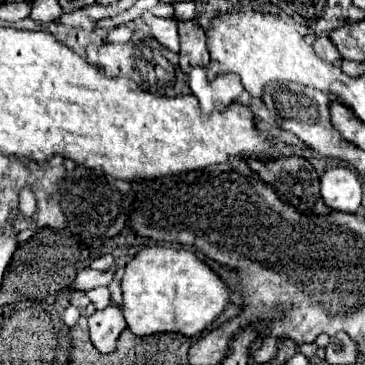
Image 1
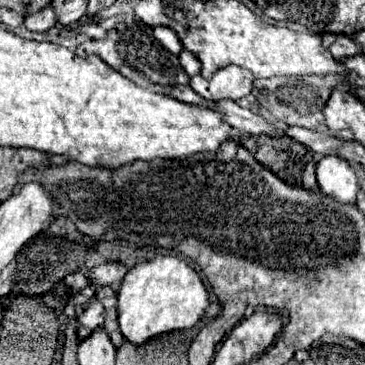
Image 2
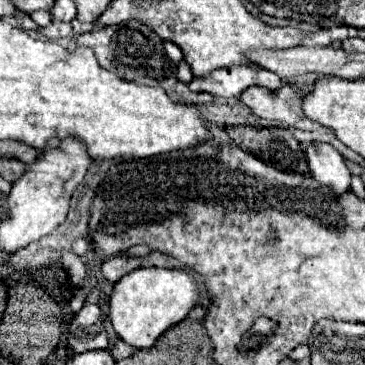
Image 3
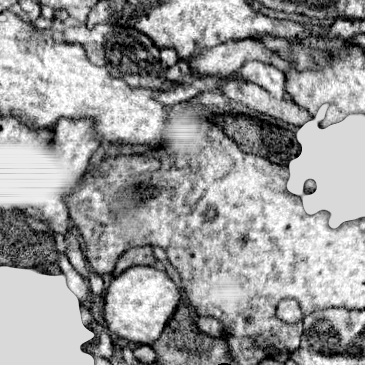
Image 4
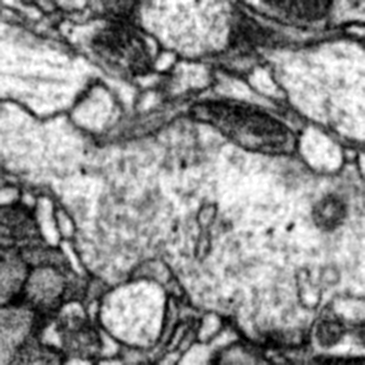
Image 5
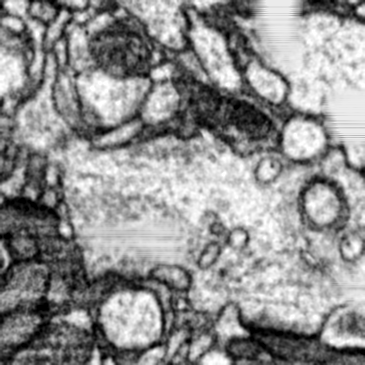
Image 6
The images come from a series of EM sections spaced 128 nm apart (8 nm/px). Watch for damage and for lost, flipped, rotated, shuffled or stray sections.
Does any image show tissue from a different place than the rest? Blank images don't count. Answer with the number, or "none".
none

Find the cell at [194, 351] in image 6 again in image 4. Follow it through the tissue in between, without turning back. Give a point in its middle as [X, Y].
[211, 327]

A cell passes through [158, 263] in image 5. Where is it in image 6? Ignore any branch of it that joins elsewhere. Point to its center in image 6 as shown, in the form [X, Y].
[177, 279]

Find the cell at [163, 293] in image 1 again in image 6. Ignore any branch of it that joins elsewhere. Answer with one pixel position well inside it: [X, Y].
[135, 319]

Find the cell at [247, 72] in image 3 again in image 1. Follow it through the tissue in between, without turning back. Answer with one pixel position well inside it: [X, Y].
[215, 95]

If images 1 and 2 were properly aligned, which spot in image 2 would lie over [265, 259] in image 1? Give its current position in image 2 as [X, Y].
[261, 266]

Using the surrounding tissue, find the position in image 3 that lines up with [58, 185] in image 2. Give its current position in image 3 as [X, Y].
[56, 187]

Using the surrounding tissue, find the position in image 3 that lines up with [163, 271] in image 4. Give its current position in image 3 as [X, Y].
[164, 275]

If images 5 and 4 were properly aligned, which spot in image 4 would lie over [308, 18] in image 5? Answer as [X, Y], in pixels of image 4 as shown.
[312, 5]

